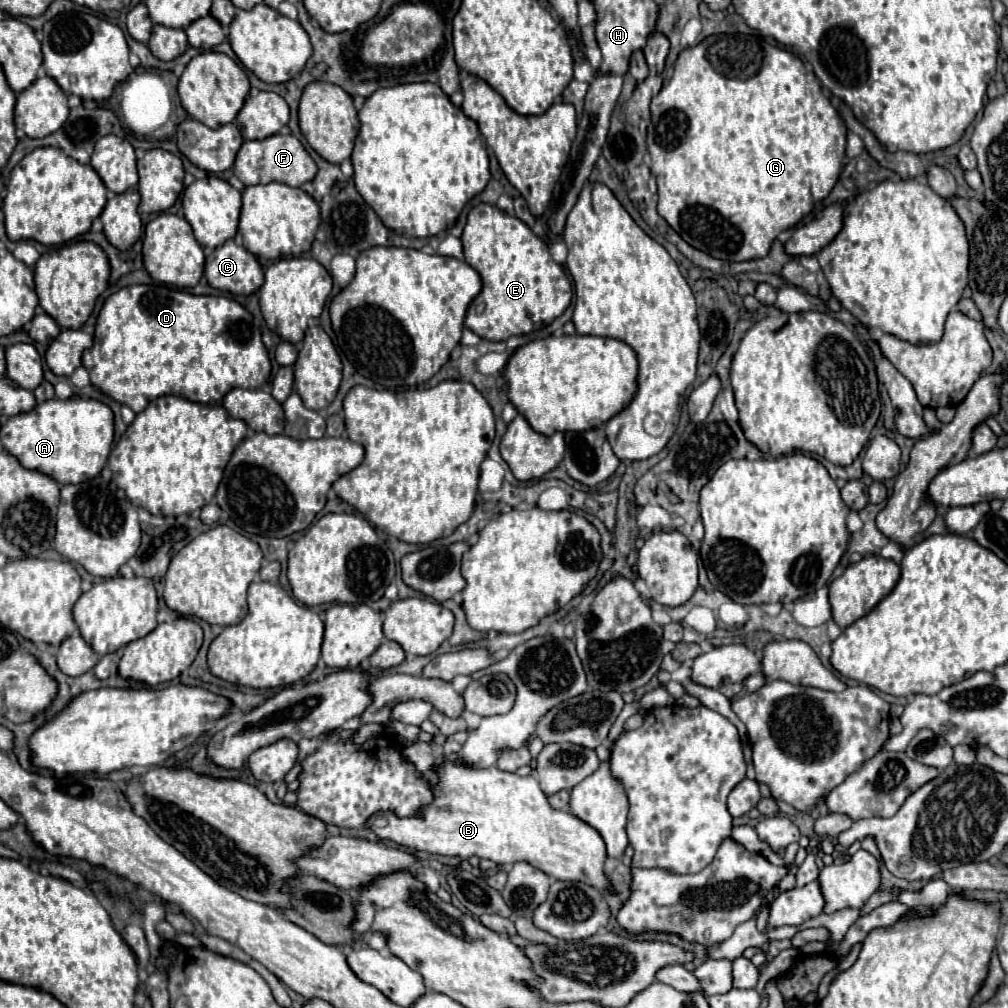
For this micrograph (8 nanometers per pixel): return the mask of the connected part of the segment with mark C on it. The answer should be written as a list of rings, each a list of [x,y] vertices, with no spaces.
[[[236,239],[226,241],[206,257],[204,275],[212,287],[234,295],[250,295],[264,283],[262,265]]]

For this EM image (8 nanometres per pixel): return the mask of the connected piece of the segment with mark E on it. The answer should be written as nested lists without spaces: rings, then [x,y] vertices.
[[[480,203],[468,213],[462,245],[466,263],[482,277],[482,291],[468,307],[466,327],[482,339],[508,341],[514,335],[532,333],[536,325],[552,323],[570,305],[572,287],[564,267],[550,257],[546,243],[518,217]]]

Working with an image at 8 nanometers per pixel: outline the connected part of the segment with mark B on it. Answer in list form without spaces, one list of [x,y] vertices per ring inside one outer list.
[[[444,759],[442,765],[432,765],[432,771],[438,775],[438,783],[430,783],[432,789],[432,803],[418,809],[412,817],[398,817],[394,811],[378,811],[368,817],[368,829],[374,831],[380,839],[390,839],[402,847],[414,849],[414,851],[426,851],[434,855],[444,857],[480,857],[480,859],[492,859],[496,863],[530,863],[532,867],[544,871],[546,875],[552,875],[560,881],[582,881],[594,887],[604,889],[608,883],[608,877],[604,873],[604,861],[606,861],[606,847],[598,831],[588,827],[584,821],[576,819],[568,811],[554,811],[544,791],[538,785],[538,779],[534,775],[520,777],[516,773],[502,771],[498,767],[472,767],[472,765],[460,765],[454,759]]]

